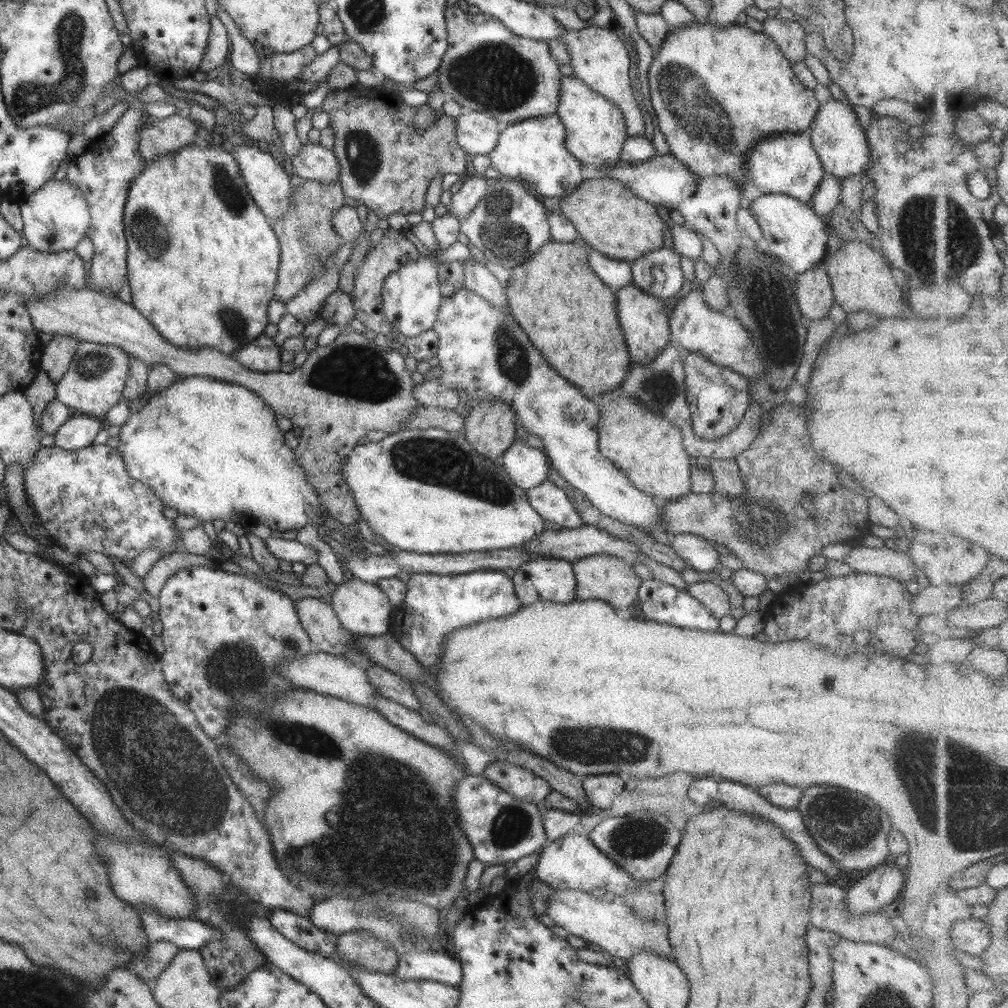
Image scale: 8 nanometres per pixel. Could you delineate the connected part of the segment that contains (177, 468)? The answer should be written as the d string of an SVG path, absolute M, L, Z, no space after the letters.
M202 375L189 377L177 376L167 388L151 394L147 400L132 408L129 418L119 426L119 442L115 450L123 458L127 474L133 480L149 486L153 490L153 494L165 504L165 507L173 508L179 515L187 515L191 516L191 518L207 522L212 520L234 521L235 523L239 523L244 530L254 526L259 527L263 524L263 526L267 526L270 530L278 530L281 533L285 530L297 532L305 524L321 526L323 525L323 518L321 517L323 516L323 508L321 503L319 503L319 499L317 499L317 493L315 493L313 485L309 481L305 481L303 467L295 461L294 450L285 445L285 441L283 440L284 433L277 427L275 423L276 418L277 416L273 414L273 411L263 404L263 401L255 393L243 388L243 386L216 382Z

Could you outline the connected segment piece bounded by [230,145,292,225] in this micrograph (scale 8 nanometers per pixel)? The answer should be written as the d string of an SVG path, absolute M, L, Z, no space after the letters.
M241 145L231 149L231 156L237 162L239 173L243 178L247 191L255 205L265 216L267 224L273 224L273 221L280 220L283 214L290 210L288 204L288 195L292 185L289 184L290 177L285 174L283 165L279 159L275 159L267 152L263 152L256 145Z

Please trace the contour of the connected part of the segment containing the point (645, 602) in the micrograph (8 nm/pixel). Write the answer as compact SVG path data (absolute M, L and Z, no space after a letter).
M652 578L641 581L636 602L641 607L641 614L649 621L659 622L659 624L669 624L677 628L703 630L703 632L719 631L718 620L687 591L679 590Z

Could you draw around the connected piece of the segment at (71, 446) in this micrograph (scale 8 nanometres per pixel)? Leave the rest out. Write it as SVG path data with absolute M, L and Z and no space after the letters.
M88 415L68 417L53 434L54 446L62 450L80 450L91 445L95 434L103 428L101 418Z

